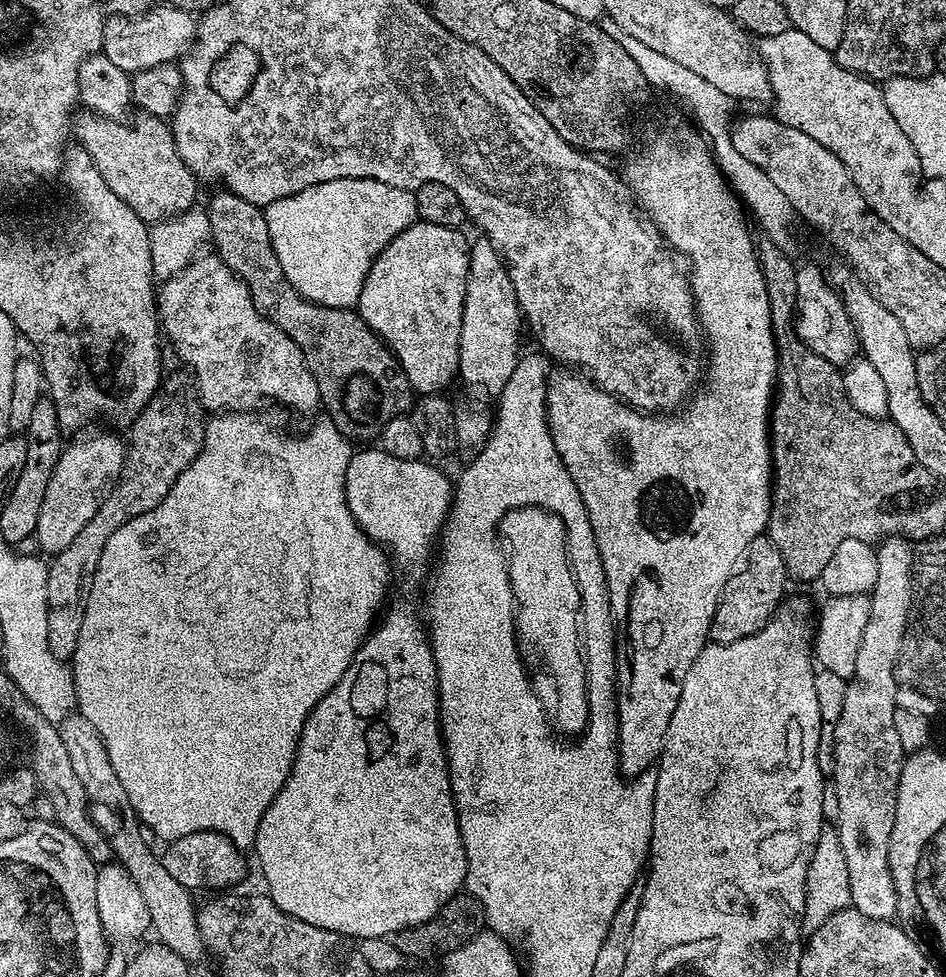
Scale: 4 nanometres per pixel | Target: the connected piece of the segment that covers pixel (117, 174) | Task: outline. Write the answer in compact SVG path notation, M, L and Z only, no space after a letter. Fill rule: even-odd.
M81 111L74 120L74 136L77 136L79 147L94 158L98 174L102 174L106 186L138 214L145 222L166 220L181 216L197 203L196 175L182 162L172 137L171 127L161 117L140 114L136 128L124 124L123 119L112 120L96 112Z

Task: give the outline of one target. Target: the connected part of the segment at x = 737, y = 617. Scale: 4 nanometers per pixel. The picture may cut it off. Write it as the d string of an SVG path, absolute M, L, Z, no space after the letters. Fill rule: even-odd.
M767 535L756 536L754 542L746 546L742 563L722 590L714 618L710 622L709 641L714 644L729 644L738 642L738 638L750 638L750 634L762 630L762 626L768 624L785 599L784 587L787 584L790 584L790 577L782 562L782 554L778 554Z

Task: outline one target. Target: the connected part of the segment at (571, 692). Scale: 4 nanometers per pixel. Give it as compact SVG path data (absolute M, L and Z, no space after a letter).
M515 508L500 520L498 527L502 537L502 547L512 551L512 574L516 584L516 593L520 600L520 618L524 636L539 644L540 651L547 656L560 681L560 695L554 700L554 724L564 732L579 734L588 725L588 686L584 671L584 653L582 651L582 632L578 627L580 593L576 591L576 577L573 576L570 561L565 552L565 533L563 523L553 512L544 508Z

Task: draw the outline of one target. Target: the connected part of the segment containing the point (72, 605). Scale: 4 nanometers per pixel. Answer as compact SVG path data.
M187 371L172 372L163 377L162 383L156 389L156 393L146 402L146 406L140 411L140 416L130 426L132 441L126 444L126 455L124 457L124 472L120 475L119 482L114 486L111 494L102 502L98 508L98 514L86 522L86 527L78 533L78 538L66 546L66 550L55 553L48 564L48 581L46 582L46 598L48 599L48 637L50 638L50 650L59 660L71 661L74 650L78 646L78 634L82 634L82 617L86 615L86 602L90 598L90 590L94 588L94 574L98 570L98 562L102 558L102 550L106 550L106 542L118 526L126 526L130 518L138 518L138 514L146 514L146 510L154 510L166 494L170 494L170 486L186 470L192 466L194 458L203 450L204 426L206 423L206 409L200 402L193 377Z

